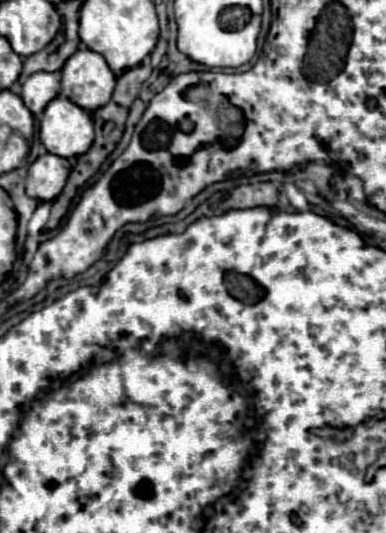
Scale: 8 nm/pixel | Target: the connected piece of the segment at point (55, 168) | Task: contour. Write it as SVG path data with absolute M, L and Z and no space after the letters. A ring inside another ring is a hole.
M52 153L38 157L28 169L26 195L42 203L54 201L62 193L70 171L72 171L72 165L64 157L58 157Z

